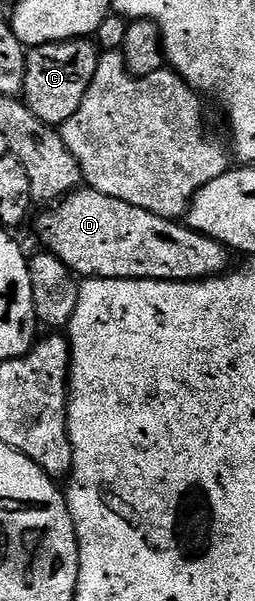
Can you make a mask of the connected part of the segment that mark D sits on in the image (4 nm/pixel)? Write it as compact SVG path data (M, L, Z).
M84 186L49 208L52 209L42 213L40 221L36 224L37 230L40 231L40 240L44 243L41 245L47 251L55 254L66 267L72 269L77 277L98 280L207 280L209 276L222 276L229 271L228 256L230 257L230 249L227 244L219 244L214 238L203 236L201 232L196 232L193 228L188 227L187 223L180 220L167 220L150 210L142 210L142 206L130 206L130 202L122 202L122 198L110 198L106 194Z

